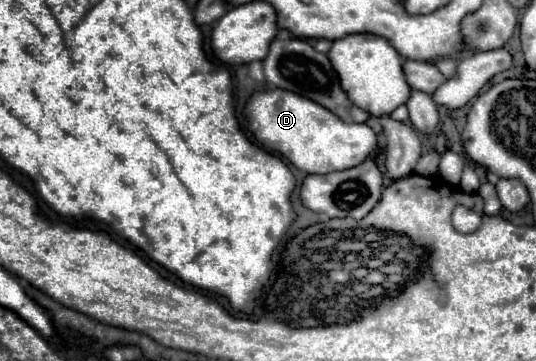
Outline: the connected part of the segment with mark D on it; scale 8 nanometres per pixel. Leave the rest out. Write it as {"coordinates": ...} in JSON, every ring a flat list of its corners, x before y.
{"coordinates":[[266,89,254,93,244,115,250,123,250,131,268,151,282,155,306,173,344,171,364,163,378,149,378,137,366,123,344,123,332,111,326,111,326,107,292,91]]}

